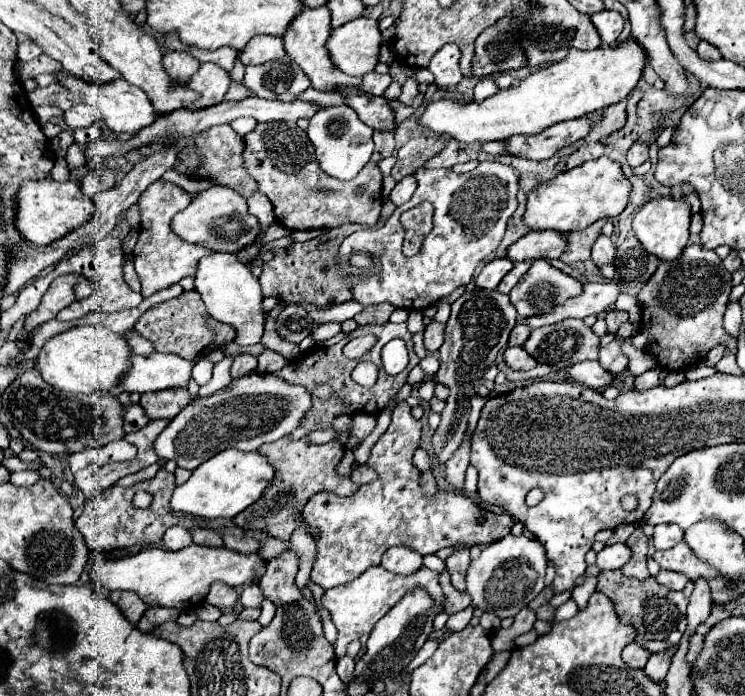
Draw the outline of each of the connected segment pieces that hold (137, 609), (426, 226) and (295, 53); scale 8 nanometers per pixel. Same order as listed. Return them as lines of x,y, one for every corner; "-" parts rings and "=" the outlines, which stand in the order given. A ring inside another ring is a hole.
113,591
111,597
109,597
121,611
123,615
135,625
143,613
147,611
147,605
141,601
141,597
137,593
131,593
131,591
=
421,203
401,215
401,225
405,229
403,253
407,257
411,257
419,251
425,235
431,231
431,217
433,217
431,203
=
325,5
317,7
317,9
303,9
295,17
295,21
291,23
291,27
287,29
287,33
283,37
285,51
307,73
307,77
311,79
311,87
317,89
317,91
331,93
331,91
339,91
341,87
360,86
362,77
345,75
331,61
331,55
329,55
329,51
325,47
329,35
331,35
331,13
329,13
329,9

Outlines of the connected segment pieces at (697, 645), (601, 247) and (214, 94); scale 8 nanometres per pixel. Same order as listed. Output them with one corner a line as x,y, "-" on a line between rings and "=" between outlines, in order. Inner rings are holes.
695,634
690,641
689,651
687,653
686,659
688,663
692,663
699,656
703,647
704,637
699,634
=
601,235
601,237
595,241
595,245
593,245
591,259
593,259
593,263
595,263
599,269
605,267
607,263
613,263
613,259
615,259
615,245
613,245
613,241
611,241
609,237
=
201,63
199,71
187,83
187,87
191,87
191,91
199,95
199,103
191,103
191,107
185,107
185,109
199,111
215,103
221,103
225,91
229,89
229,83
231,79
227,71
223,71
213,63

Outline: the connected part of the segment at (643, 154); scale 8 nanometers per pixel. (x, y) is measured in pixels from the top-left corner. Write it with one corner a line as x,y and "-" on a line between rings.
633,143
629,153
627,153
627,161
631,167
637,167
641,163
645,163
649,157
647,157
647,143

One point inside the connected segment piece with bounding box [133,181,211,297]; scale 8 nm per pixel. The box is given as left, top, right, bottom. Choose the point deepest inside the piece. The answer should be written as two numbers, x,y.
161,259

